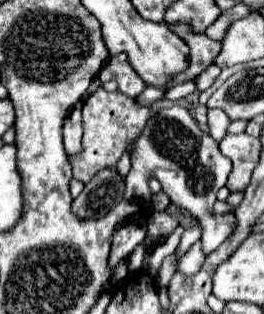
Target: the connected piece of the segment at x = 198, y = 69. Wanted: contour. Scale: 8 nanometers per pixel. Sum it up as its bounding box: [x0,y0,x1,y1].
[166,23,220,89]

